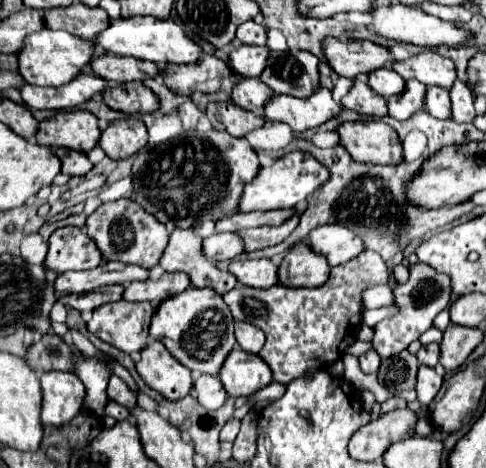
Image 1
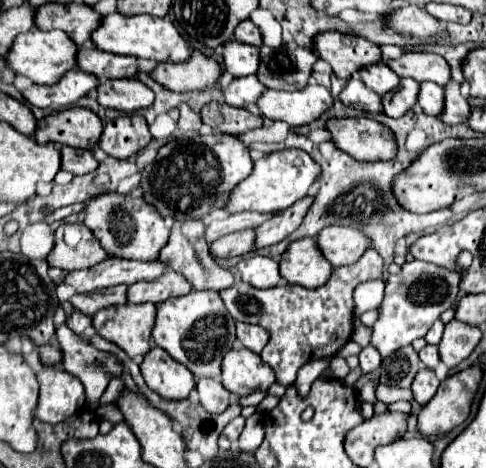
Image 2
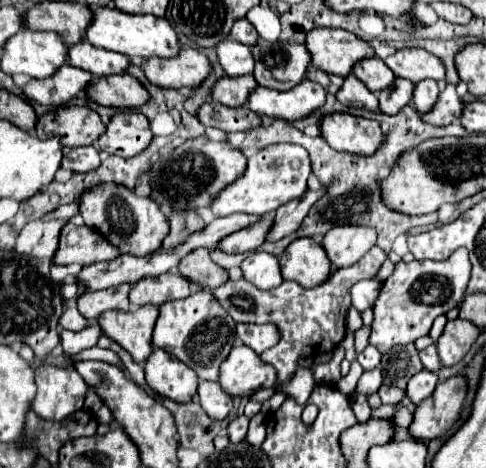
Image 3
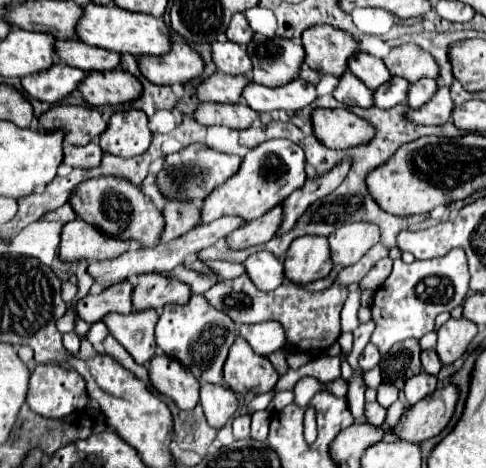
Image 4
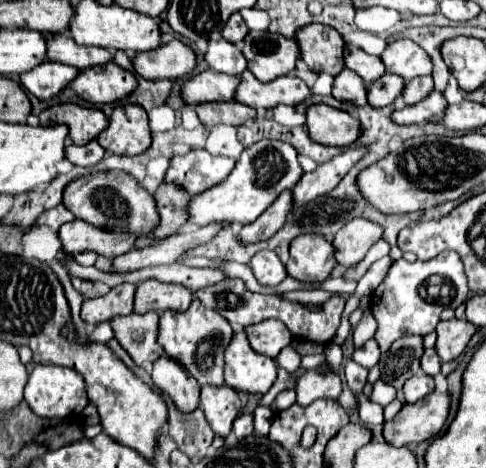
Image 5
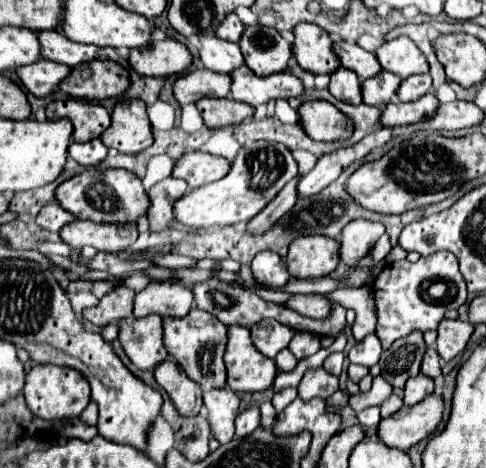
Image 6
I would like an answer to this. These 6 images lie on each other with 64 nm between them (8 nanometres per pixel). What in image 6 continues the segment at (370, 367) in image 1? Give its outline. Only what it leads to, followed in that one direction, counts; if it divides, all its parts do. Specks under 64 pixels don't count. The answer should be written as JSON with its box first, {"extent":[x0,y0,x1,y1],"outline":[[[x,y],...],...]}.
{"extent":[348,334,382,368],"outline":[[[370,334],[370,336],[366,336],[362,342],[358,342],[358,344],[350,350],[348,358],[350,358],[350,362],[354,362],[354,364],[362,364],[362,366],[370,368],[370,366],[374,366],[374,364],[378,362],[380,352],[382,352],[380,340],[376,338],[376,334]]]}

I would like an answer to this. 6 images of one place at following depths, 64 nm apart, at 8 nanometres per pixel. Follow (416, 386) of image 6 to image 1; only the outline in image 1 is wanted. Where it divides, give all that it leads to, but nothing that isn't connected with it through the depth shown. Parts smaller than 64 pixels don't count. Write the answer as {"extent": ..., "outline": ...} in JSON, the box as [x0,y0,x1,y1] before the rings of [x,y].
{"extent":[416,366,442,406],"outline":[[[420,366],[418,368],[418,382],[416,382],[416,392],[418,392],[418,400],[428,406],[436,394],[442,388],[442,376],[432,368],[432,366]]]}

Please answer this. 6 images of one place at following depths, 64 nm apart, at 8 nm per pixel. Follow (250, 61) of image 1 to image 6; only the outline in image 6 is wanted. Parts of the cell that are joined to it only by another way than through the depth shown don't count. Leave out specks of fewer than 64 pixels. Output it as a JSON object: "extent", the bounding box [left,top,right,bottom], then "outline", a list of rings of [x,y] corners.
{"extent":[200,34,244,74],"outline":[[[204,34],[200,40],[202,40],[200,60],[204,62],[204,66],[208,70],[230,74],[232,70],[236,70],[244,64],[244,56],[242,56],[238,44],[220,40],[214,34]]]}

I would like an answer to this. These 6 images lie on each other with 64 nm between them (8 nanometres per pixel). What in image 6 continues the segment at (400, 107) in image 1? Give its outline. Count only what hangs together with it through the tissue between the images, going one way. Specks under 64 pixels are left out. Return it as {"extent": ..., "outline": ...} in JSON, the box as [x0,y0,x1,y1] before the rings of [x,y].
{"extent":[362,70,402,108],"outline":[[[384,70],[376,74],[372,80],[362,82],[364,104],[384,108],[392,100],[392,96],[398,92],[400,82],[402,82],[400,76],[392,76],[392,72],[384,72]]]}

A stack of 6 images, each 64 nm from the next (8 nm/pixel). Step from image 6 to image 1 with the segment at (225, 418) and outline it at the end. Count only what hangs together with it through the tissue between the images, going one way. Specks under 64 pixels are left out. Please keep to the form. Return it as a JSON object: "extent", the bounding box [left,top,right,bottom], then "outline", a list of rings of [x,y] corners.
{"extent":[194,374,226,410],"outline":[[[202,374],[196,378],[194,382],[194,390],[198,394],[198,402],[206,408],[206,410],[216,410],[220,408],[220,404],[224,404],[226,400],[226,392],[222,382],[216,376],[210,374]]]}

